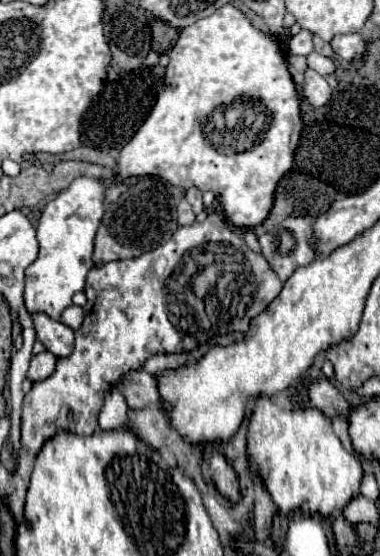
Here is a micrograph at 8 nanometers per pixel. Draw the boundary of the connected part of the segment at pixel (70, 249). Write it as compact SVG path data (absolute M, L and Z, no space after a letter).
M79 177L67 191L51 199L37 225L39 255L25 271L25 307L59 321L63 309L73 305L73 295L85 289L85 277L93 267L93 239L103 217L105 183Z

